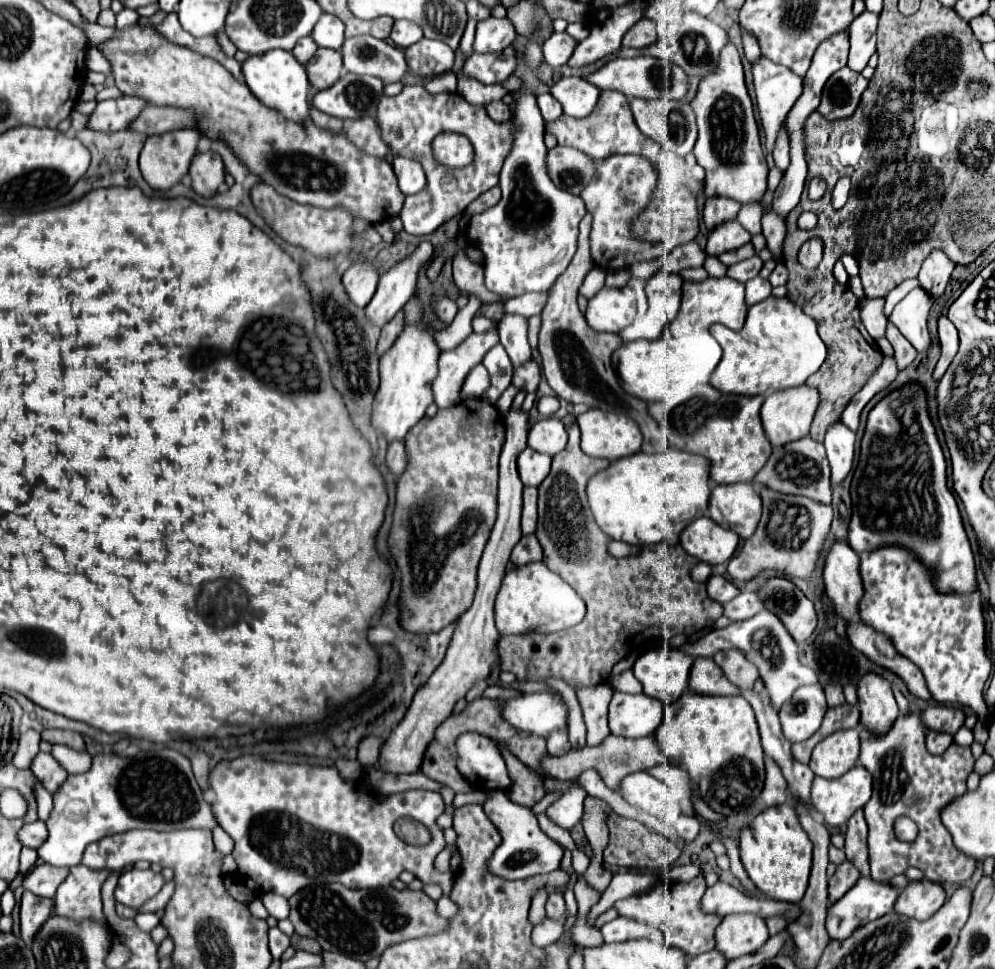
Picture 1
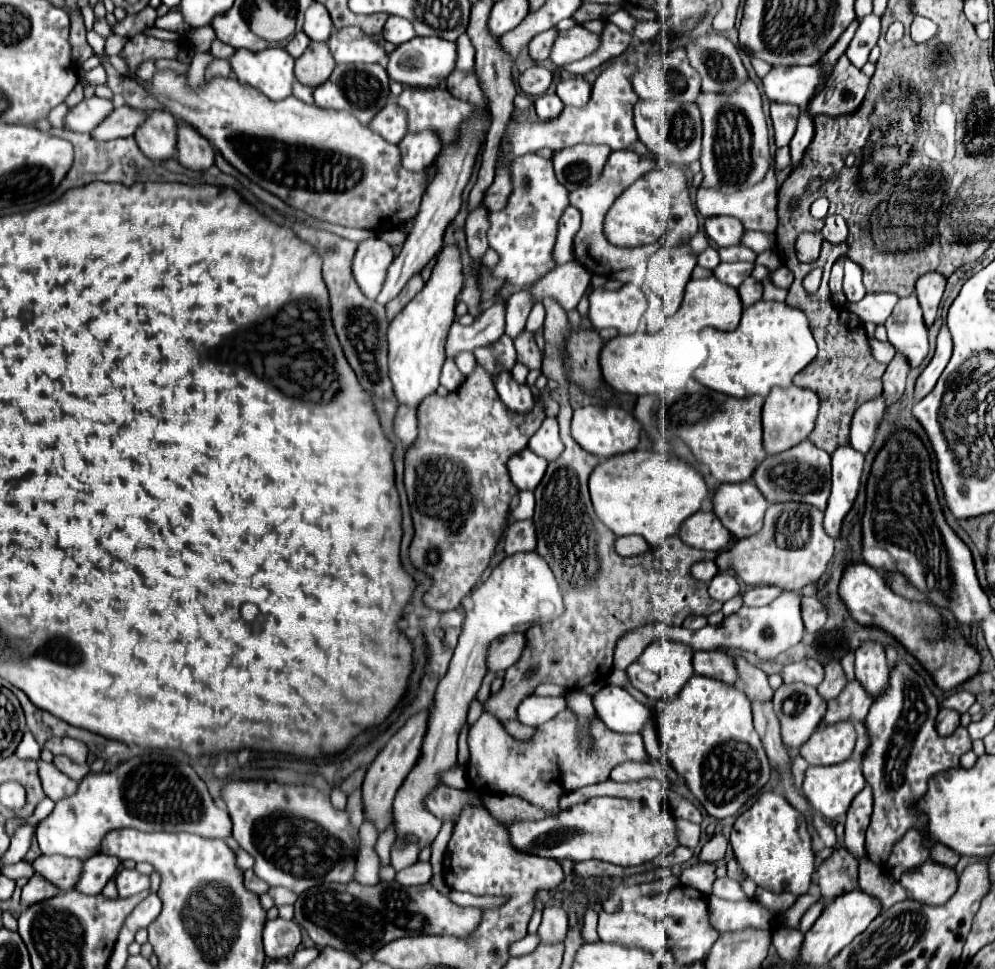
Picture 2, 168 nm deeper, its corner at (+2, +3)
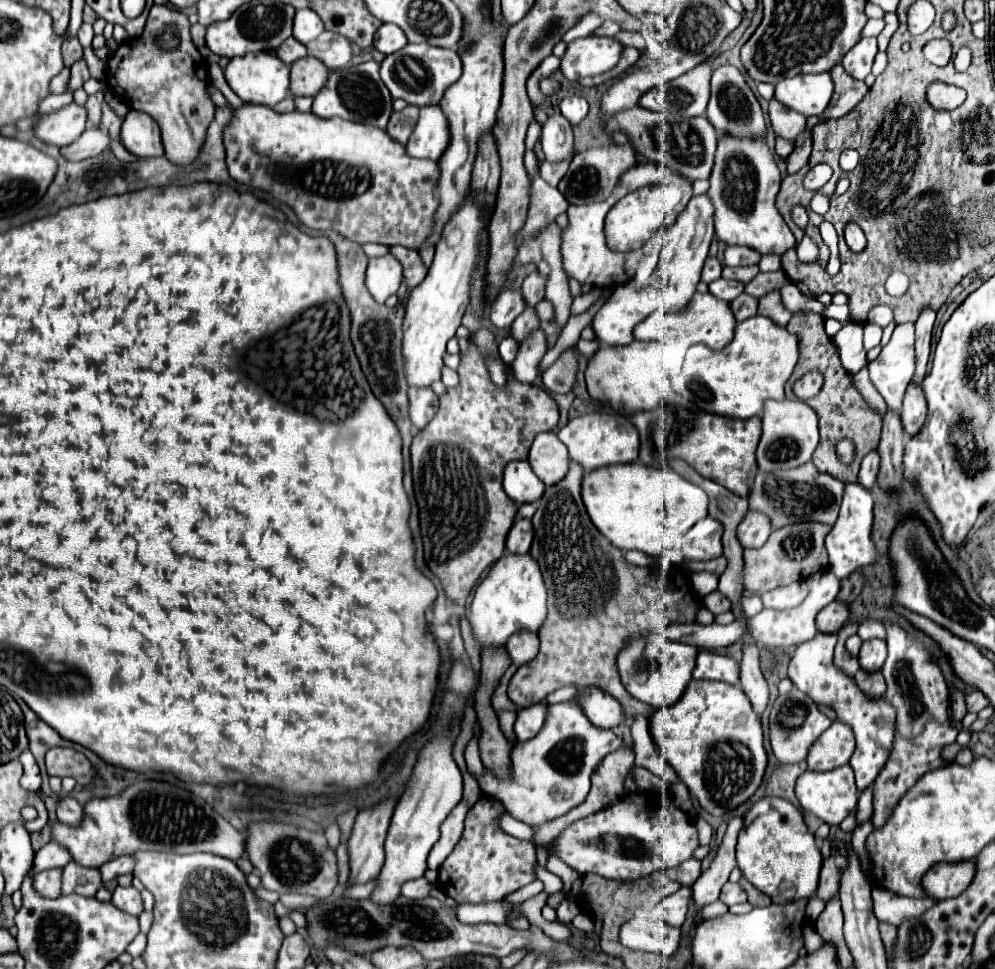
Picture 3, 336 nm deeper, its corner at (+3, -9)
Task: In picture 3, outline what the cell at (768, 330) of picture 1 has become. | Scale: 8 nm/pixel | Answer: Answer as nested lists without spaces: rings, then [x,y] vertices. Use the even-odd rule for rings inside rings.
[[[755,315],[737,325],[733,341],[721,349],[713,351],[705,345],[693,345],[683,363],[679,379],[673,383],[675,391],[685,399],[693,401],[705,411],[749,419],[761,415],[763,403],[767,399],[785,399],[785,383],[793,375],[799,361],[799,339],[785,327],[779,327],[769,317]]]

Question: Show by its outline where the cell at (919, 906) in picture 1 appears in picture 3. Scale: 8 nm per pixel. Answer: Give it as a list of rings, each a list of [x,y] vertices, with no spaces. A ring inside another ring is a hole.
[[[961,861],[961,863],[937,863],[931,867],[921,887],[927,897],[935,901],[945,901],[961,895],[975,875],[975,861]]]

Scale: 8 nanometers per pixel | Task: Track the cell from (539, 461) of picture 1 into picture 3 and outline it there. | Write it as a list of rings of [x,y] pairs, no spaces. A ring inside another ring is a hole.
[[[511,461],[505,467],[503,475],[503,489],[505,493],[517,503],[535,503],[545,489],[545,483],[535,475],[527,461]]]

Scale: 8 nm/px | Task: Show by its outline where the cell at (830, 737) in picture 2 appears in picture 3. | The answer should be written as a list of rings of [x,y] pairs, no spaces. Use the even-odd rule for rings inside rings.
[[[833,721],[833,725],[827,731],[823,731],[821,737],[813,743],[807,755],[809,771],[837,769],[849,763],[853,751],[855,751],[853,731],[845,723]]]

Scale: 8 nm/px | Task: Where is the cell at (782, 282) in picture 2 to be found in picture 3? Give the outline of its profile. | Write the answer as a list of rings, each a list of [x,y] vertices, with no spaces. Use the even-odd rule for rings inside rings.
[[[787,283],[781,287],[781,297],[783,297],[783,305],[789,311],[811,310],[821,314],[826,309],[826,305],[816,299],[805,299],[793,283]]]

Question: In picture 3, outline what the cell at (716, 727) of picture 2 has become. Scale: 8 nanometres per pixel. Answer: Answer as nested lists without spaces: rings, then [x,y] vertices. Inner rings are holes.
[[[693,679],[685,689],[685,695],[681,695],[681,699],[673,707],[659,709],[651,715],[649,730],[655,737],[657,749],[675,769],[679,779],[687,785],[691,797],[697,799],[701,809],[713,817],[723,817],[729,811],[735,811],[759,789],[763,781],[767,769],[767,751],[763,747],[761,721],[753,713],[745,693],[729,683]]]

